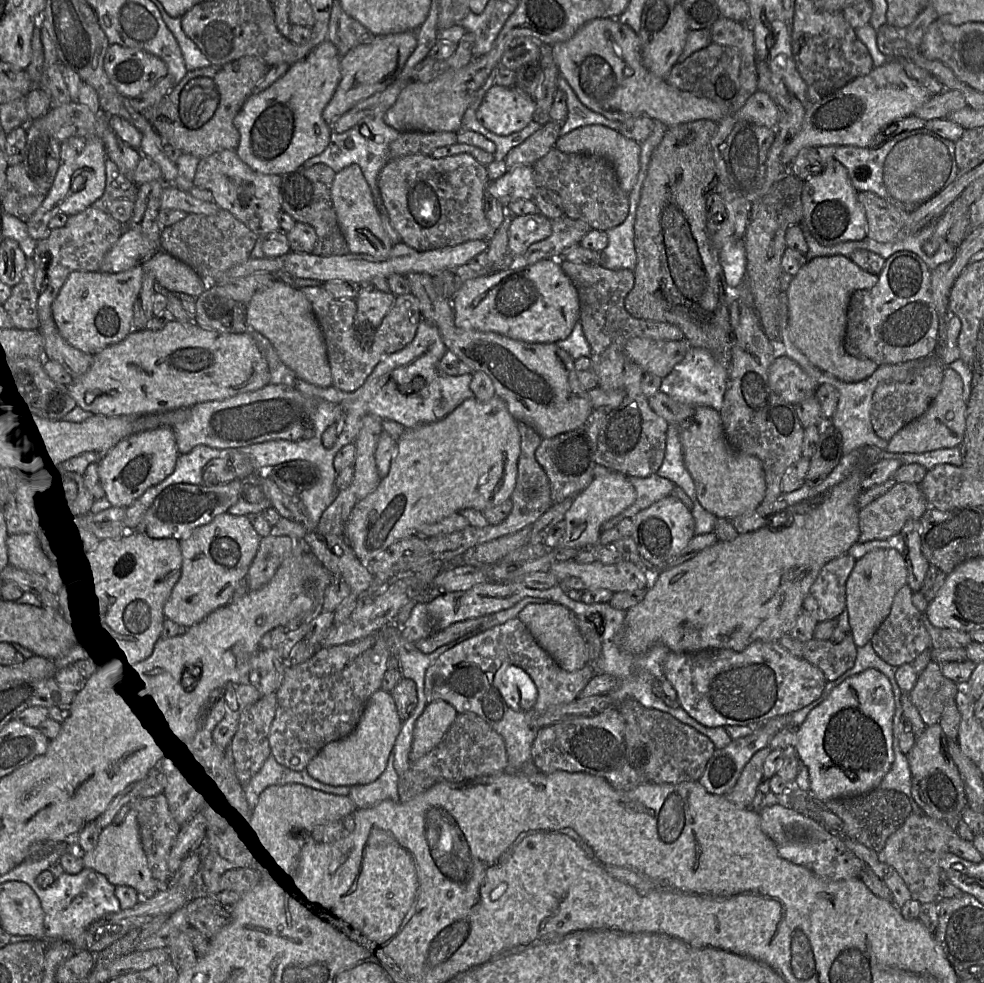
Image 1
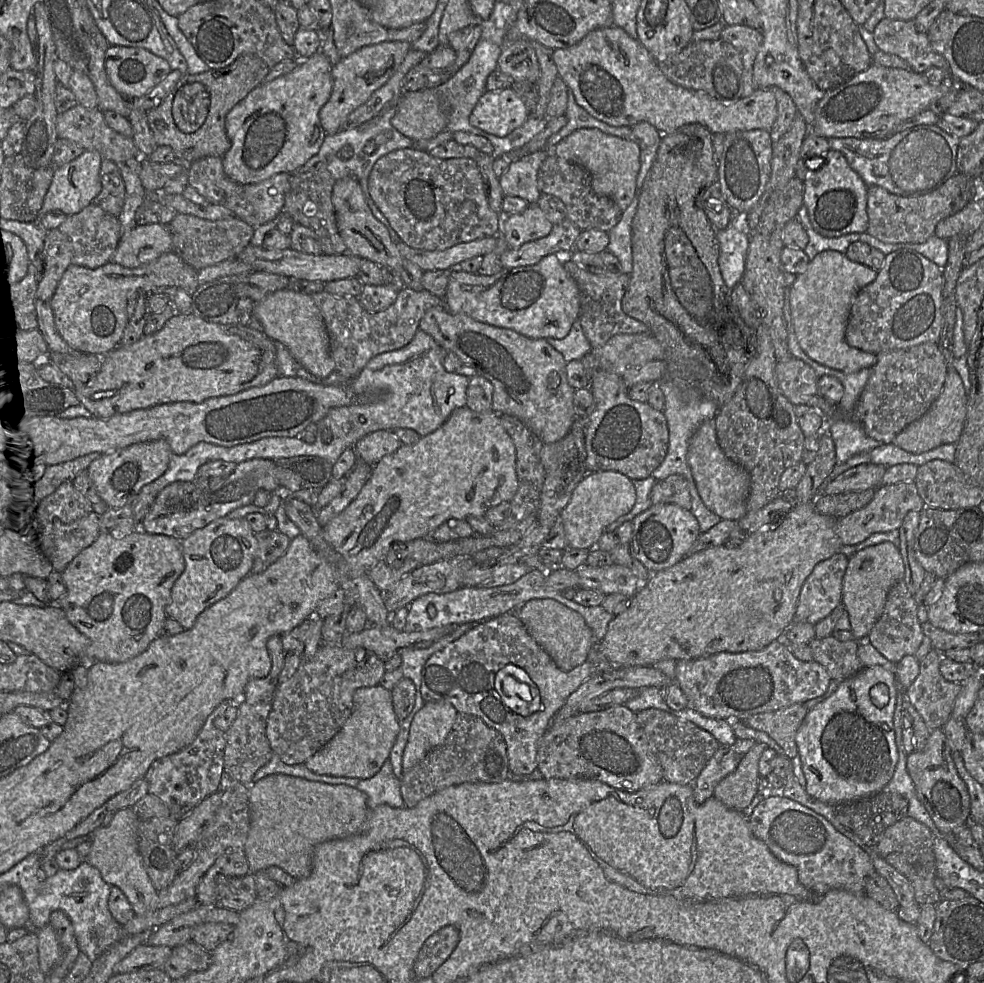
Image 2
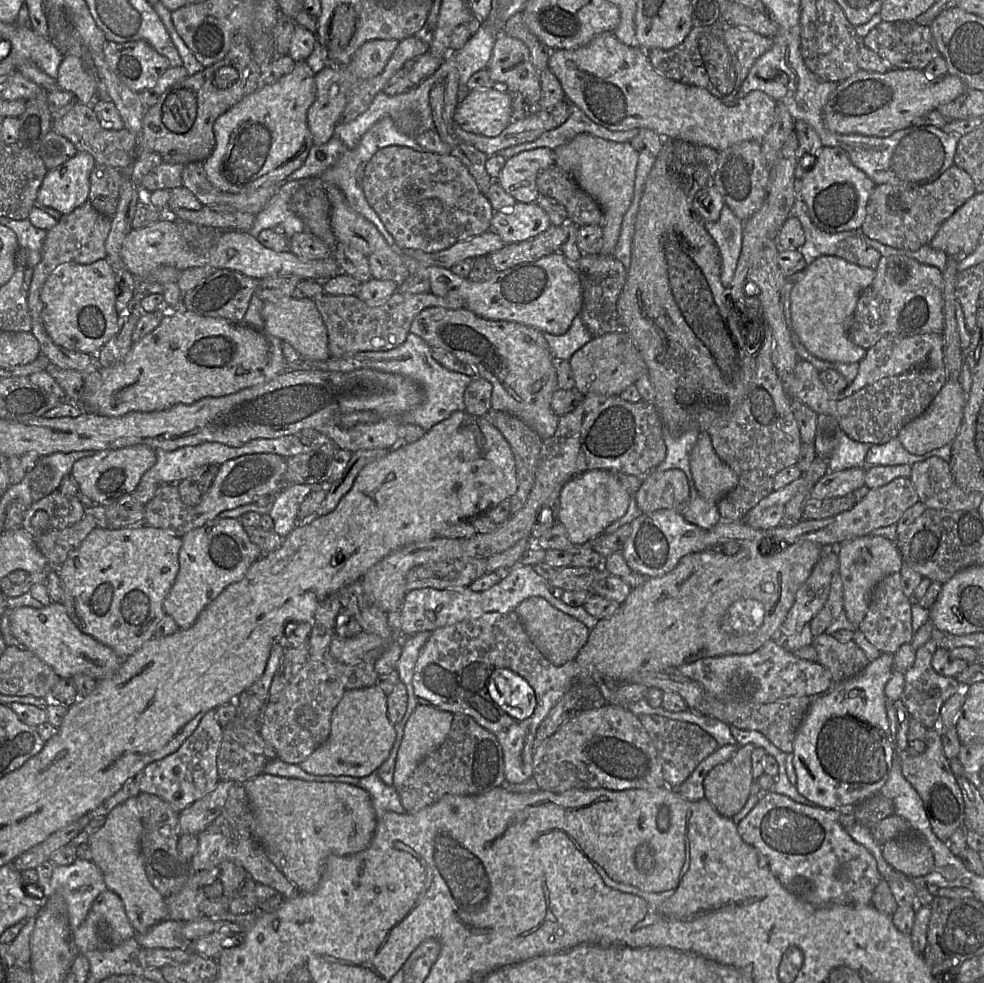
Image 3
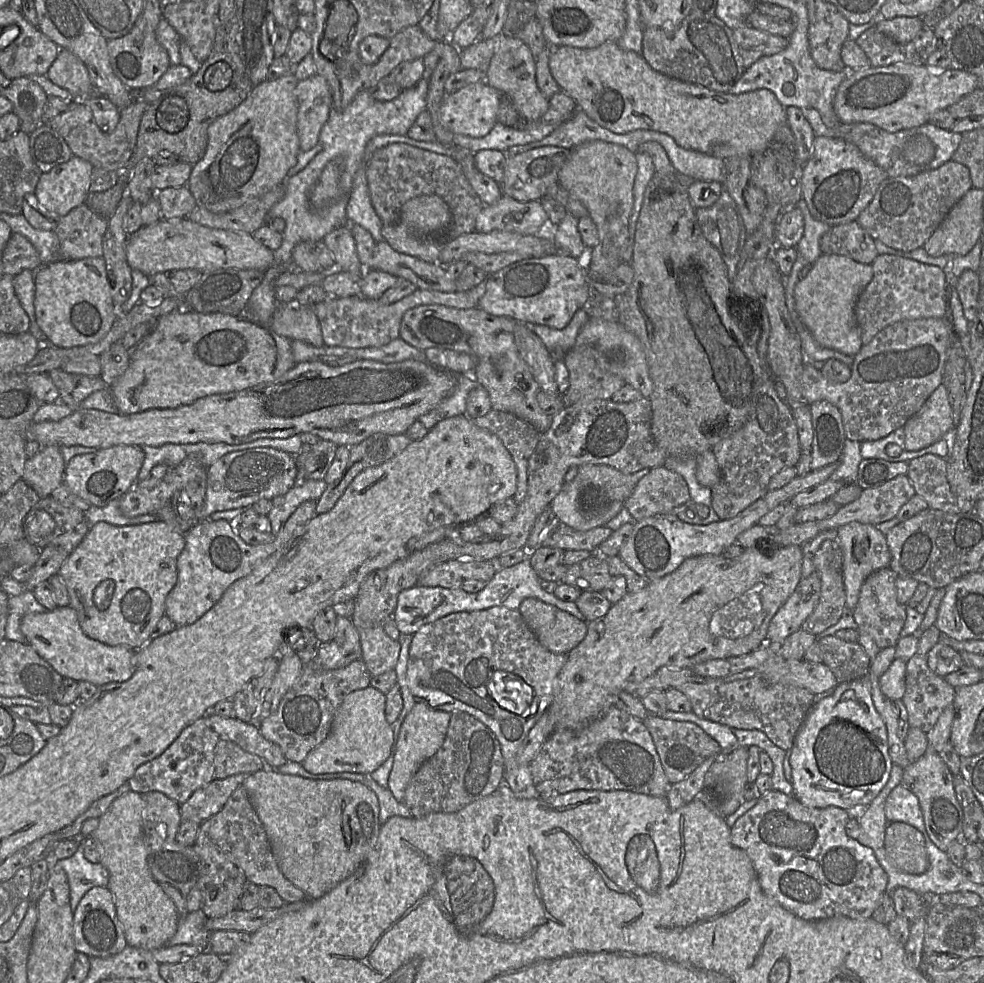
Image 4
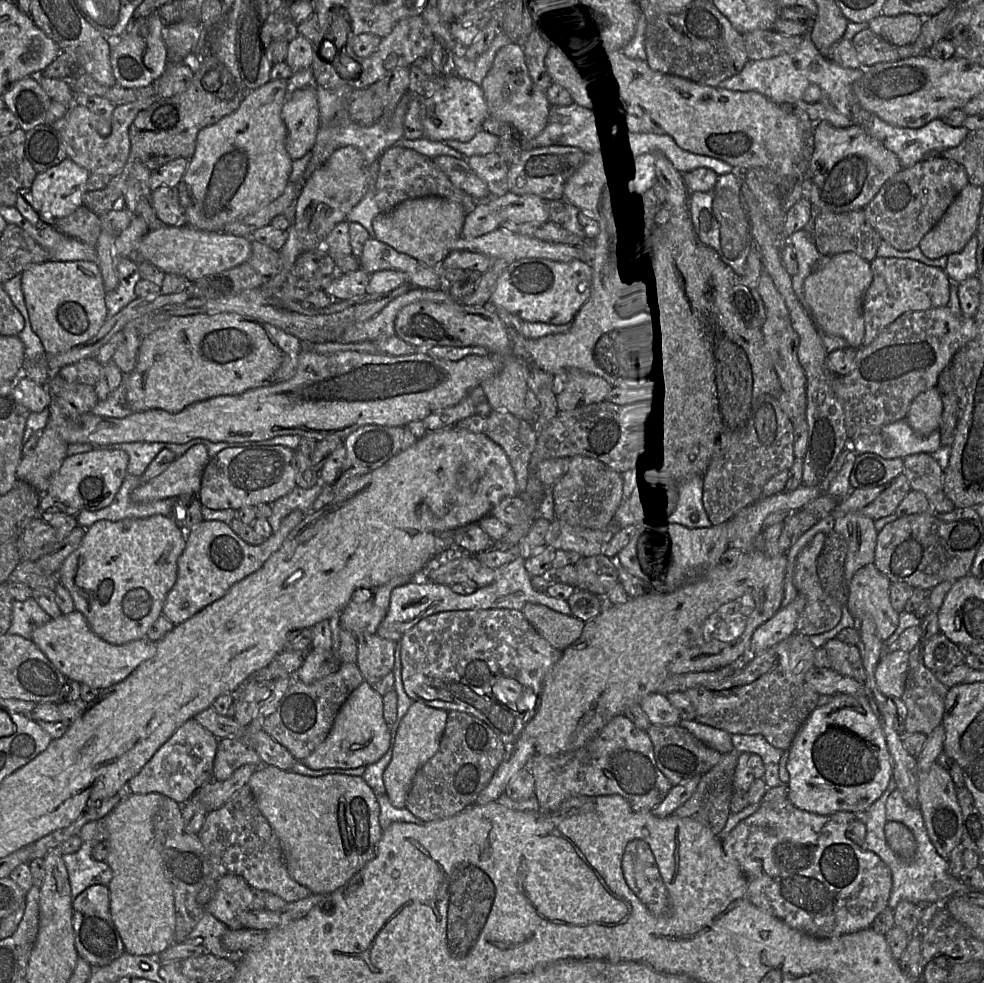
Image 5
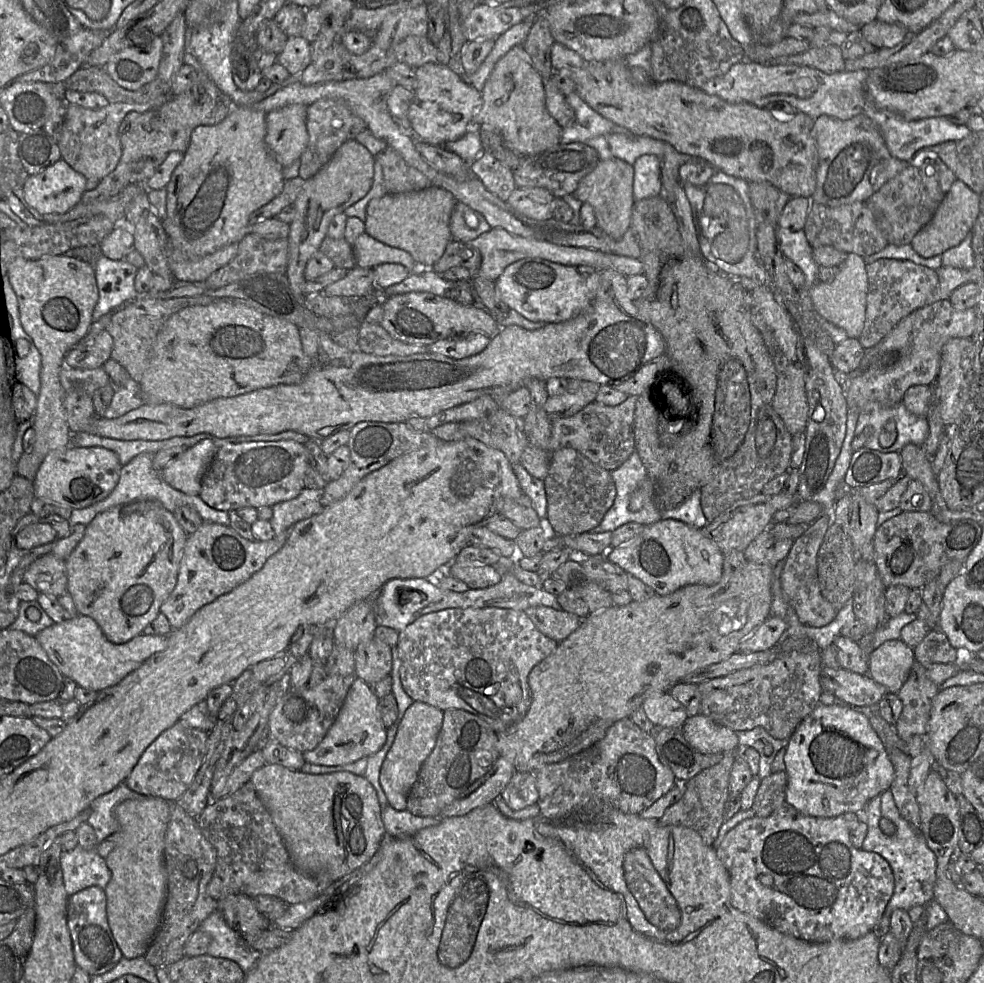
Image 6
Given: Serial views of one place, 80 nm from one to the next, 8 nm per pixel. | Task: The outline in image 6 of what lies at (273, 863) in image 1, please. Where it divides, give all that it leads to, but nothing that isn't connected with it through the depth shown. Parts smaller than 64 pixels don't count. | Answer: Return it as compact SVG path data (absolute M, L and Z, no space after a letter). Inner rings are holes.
M266 764L251 777L271 815L294 866L320 882L335 882L367 863L385 836L376 791L363 777L349 772L307 774Z

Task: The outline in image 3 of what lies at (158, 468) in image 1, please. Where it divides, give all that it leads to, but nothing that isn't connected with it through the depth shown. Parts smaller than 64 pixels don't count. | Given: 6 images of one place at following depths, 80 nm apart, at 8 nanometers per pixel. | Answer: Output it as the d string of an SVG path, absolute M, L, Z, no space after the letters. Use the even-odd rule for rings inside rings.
M146 445L97 451L93 456L77 460L70 476L77 482L79 490L95 504L110 505L124 495L132 494L143 474L156 462L155 449Z

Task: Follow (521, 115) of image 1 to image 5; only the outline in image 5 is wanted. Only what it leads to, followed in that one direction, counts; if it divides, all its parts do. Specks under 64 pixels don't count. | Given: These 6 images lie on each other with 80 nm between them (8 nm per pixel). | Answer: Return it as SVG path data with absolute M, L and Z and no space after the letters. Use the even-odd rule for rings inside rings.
M457 75L450 77L442 90L422 96L421 104L424 138L434 141L470 141L481 130L483 121L489 115L481 85Z

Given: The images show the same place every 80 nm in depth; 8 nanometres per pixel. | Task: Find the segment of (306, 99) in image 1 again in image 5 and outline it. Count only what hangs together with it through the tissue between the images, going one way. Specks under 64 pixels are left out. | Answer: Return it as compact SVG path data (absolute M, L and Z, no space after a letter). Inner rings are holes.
M277 79L251 90L235 111L198 132L195 152L176 186L184 224L223 232L226 224L257 211L284 191L293 162L285 148L287 127L281 115L290 94L287 85L286 79Z

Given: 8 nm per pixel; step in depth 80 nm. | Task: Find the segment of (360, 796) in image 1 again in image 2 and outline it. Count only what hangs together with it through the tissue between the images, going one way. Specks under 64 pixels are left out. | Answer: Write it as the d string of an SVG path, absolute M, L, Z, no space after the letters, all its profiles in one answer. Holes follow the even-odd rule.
M388 758L380 770L371 778L358 779L322 775L322 783L331 785L346 784L357 788L366 795L367 806L370 810L382 804L394 808L405 807L400 791L400 779L394 775Z

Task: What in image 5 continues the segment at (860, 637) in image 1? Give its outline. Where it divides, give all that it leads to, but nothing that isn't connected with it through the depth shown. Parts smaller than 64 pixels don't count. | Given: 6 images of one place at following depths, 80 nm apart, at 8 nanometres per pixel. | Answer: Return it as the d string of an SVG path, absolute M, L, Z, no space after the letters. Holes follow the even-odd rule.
M849 512L835 519L834 531L841 534L848 545L845 578L850 582L859 569L874 563L878 536L875 521L860 512Z

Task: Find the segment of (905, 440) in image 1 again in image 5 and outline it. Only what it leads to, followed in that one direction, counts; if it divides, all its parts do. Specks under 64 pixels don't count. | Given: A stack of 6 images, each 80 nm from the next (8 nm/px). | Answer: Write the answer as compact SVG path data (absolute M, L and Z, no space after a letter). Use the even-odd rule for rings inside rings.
M936 386L918 394L912 401L905 417L919 437L927 437L939 428L943 403Z

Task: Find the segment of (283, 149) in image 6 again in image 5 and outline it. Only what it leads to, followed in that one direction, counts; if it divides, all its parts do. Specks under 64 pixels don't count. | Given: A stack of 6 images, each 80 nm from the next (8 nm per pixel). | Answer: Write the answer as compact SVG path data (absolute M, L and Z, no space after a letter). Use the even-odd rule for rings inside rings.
M309 86L291 91L282 107L287 127L285 148L292 160L312 150L320 128L318 88Z

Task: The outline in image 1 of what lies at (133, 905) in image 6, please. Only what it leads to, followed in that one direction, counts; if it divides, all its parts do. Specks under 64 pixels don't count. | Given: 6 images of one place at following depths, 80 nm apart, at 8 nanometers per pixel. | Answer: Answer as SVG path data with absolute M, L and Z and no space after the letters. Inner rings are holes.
M134 809L129 810L120 824L111 824L101 830L96 846L82 854L84 868L92 869L106 877L114 887L127 886L135 889L140 899L149 899L158 891L159 886L152 878L143 852L139 826Z

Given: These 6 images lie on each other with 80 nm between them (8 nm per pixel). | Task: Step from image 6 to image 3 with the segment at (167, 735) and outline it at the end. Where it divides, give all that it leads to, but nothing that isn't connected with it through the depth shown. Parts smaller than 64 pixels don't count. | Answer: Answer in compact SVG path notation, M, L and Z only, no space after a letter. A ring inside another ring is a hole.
M215 710L208 711L196 730L176 752L149 763L134 777L140 791L160 797L169 803L176 812L180 813L212 792L218 785L220 778L217 757L223 737L224 729L218 723Z

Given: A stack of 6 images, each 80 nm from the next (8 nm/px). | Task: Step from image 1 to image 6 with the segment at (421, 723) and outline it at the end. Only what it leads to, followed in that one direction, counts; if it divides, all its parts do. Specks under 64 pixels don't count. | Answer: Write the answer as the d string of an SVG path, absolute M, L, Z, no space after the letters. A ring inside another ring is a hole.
M414 701L405 711L398 726L395 739L383 761L379 773L379 782L388 804L395 810L407 809L407 796L424 761L435 747L443 723L442 710L429 704Z

